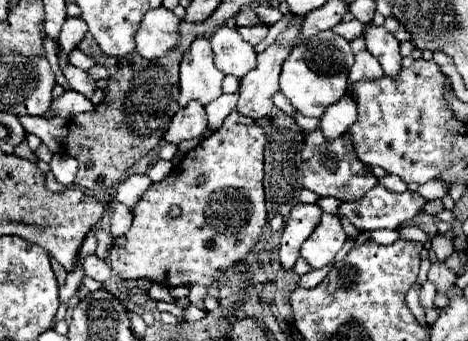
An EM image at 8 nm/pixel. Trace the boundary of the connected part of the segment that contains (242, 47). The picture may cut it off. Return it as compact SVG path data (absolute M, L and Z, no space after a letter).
M220 27L210 43L214 51L214 63L222 73L242 79L248 71L252 71L252 67L256 67L254 47L244 41L236 29Z

